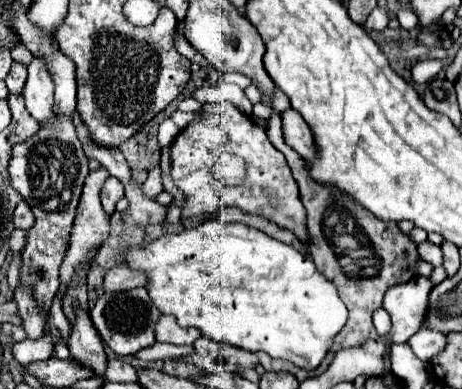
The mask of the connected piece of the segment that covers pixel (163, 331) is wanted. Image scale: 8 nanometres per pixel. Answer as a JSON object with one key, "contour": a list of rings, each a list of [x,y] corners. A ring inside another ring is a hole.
{"contour":[[[161,316],[157,326],[155,326],[155,336],[157,342],[169,342],[169,344],[193,344],[199,336],[201,330],[197,328],[181,328],[173,316]]]}

